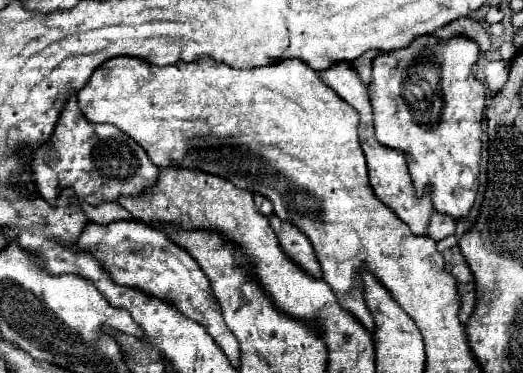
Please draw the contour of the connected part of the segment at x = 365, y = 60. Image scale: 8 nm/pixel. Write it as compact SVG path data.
M367 51L367 53L363 53L363 57L353 61L353 67L359 71L365 85L369 85L369 81L371 81L371 61L377 55L379 55L379 51Z

